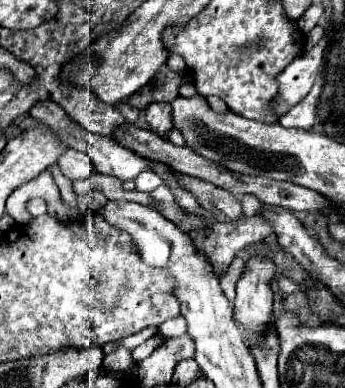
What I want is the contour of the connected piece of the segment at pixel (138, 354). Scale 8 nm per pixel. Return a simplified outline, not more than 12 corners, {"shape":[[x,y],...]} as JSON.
{"shape":[[162,336],[146,340],[132,350],[134,362],[148,358],[158,346]]}

